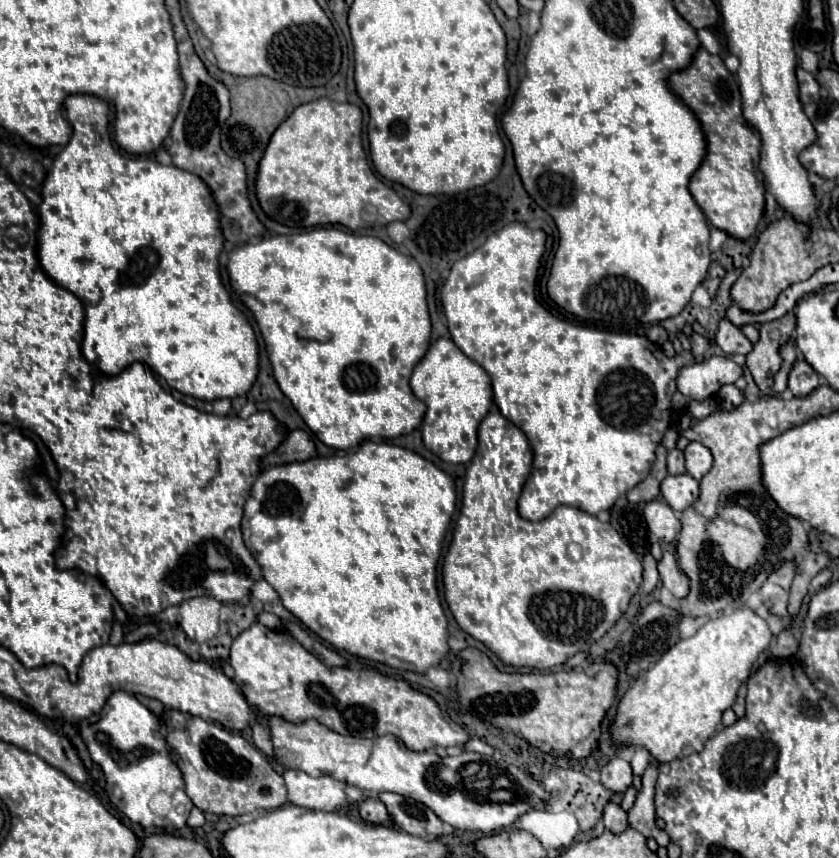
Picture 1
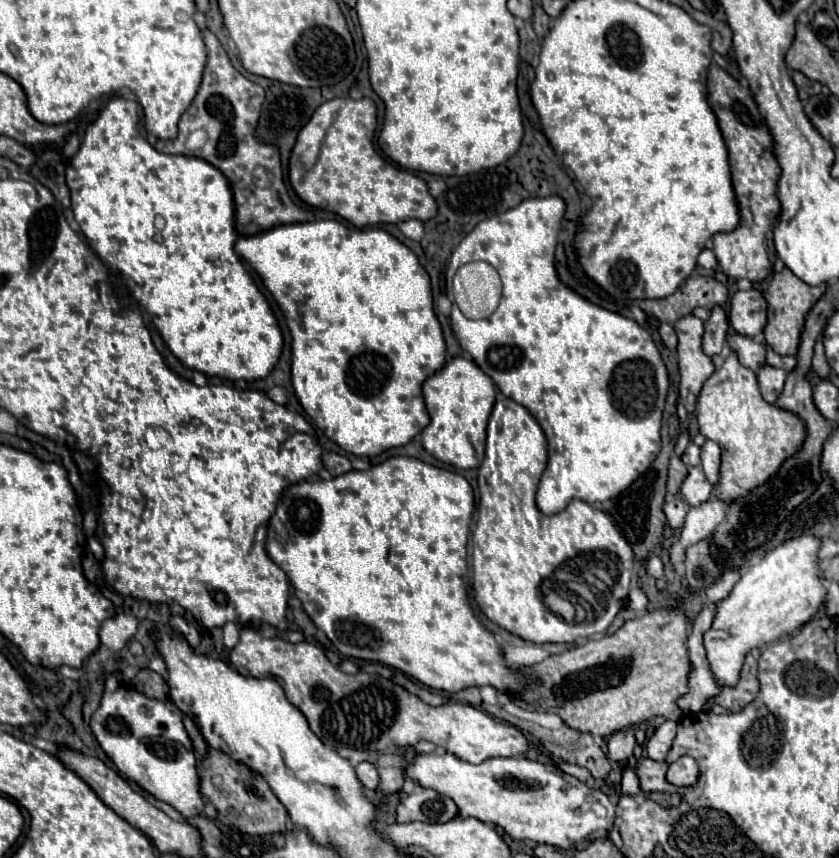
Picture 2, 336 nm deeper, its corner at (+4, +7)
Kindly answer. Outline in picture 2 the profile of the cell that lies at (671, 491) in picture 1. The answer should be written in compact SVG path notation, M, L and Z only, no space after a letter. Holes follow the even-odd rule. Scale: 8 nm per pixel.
M691 467L689 469L689 475L685 477L683 487L681 487L683 499L691 507L697 507L697 505L705 503L711 497L711 491L713 491L713 485L707 481L703 469L701 467Z

